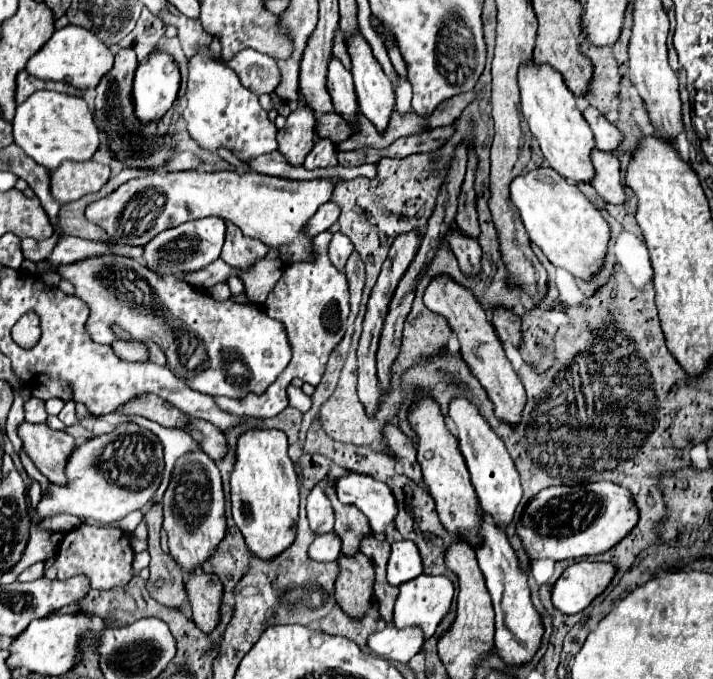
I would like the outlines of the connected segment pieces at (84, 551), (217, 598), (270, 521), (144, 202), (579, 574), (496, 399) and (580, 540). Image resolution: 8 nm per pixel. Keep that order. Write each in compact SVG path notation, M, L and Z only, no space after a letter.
M79 525L77 529L69 531L63 535L57 561L55 561L55 571L57 579L69 579L73 575L87 575L91 579L93 589L115 589L115 587L125 587L131 577L133 561L133 549L129 545L129 537L121 529L109 529L109 527L91 527L91 525Z
M195 571L185 583L185 589L189 595L195 625L203 633L211 633L219 625L219 619L221 619L223 585L219 577Z
M255 429L239 437L237 461L231 473L231 503L235 525L241 529L251 555L271 561L271 557L277 557L291 545L291 541L295 541L295 525L299 519L299 479L293 461L287 455L287 437L283 431Z
M177 171L177 173L147 173L131 179L111 195L91 203L85 211L87 219L107 231L109 237L121 239L121 221L127 209L127 245L147 245L163 229L203 219L221 217L233 221L247 237L255 237L269 247L275 247L285 263L313 261L313 237L305 235L309 219L319 205L331 201L333 187L343 181L341 177L311 181L291 181L281 177L269 177L261 173L237 173L237 171Z
M579 561L565 569L553 585L553 605L561 613L583 611L613 581L617 569L613 563Z
M437 277L425 289L423 303L429 311L439 313L447 319L451 331L459 339L461 355L463 355L465 363L469 365L471 373L479 379L479 383L487 391L487 397L491 399L491 403L495 407L497 419L501 419L501 421L509 423L511 427L515 427L521 419L521 413L523 413L523 407L525 407L525 401L527 401L525 399L525 389L523 389L521 379L513 371L509 359L505 357L501 341L499 341L493 325L487 321L487 315L485 315L483 307L479 305L479 301L471 295L469 289L465 289L459 283L451 281L451 277Z
M587 481L585 487L559 485L543 489L527 505L521 523L517 525L517 533L531 559L551 557L561 561L609 551L631 533L631 527L635 527L637 521L639 511L629 489L611 481Z

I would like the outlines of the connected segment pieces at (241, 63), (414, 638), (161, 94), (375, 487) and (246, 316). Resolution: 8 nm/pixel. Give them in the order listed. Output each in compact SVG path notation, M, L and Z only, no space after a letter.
M253 49L237 53L227 65L239 75L243 87L251 89L255 95L273 93L281 81L277 61Z
M387 625L385 629L369 637L369 647L373 653L399 663L407 663L413 655L417 655L423 643L425 637L419 627L395 629L395 625Z
M151 51L135 71L133 103L139 121L159 121L179 91L179 67L165 51Z
M349 473L335 481L335 491L341 503L355 505L359 511L363 511L373 533L383 537L385 525L397 515L397 501L385 483L369 475Z
M101 255L59 267L59 275L75 285L75 293L89 309L87 333L95 343L113 343L113 323L119 323L135 341L153 339L167 355L167 367L183 379L191 389L205 395L223 395L231 399L243 399L249 393L261 395L277 379L277 375L289 364L291 347L279 321L267 317L259 305L241 305L235 301L211 301L211 295L203 289L195 289L175 275L157 275L139 261L121 255Z

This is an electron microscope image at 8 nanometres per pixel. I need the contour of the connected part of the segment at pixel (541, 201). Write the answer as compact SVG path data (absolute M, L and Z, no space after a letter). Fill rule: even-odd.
M537 167L537 171L519 175L511 183L511 201L521 213L529 239L555 267L561 267L583 281L589 281L603 269L611 239L609 223L589 203L589 199L575 185L569 185L559 173Z

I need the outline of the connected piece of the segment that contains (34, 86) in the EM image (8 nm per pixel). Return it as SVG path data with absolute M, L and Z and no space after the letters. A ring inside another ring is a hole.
M21 71L17 75L17 105L23 103L31 93L39 91L39 89L51 89L51 91L59 91L59 93L69 93L69 95L85 95L85 91L81 89L75 89L67 83L55 83L55 81L43 81L43 79L37 79L37 77L31 77L27 71Z

